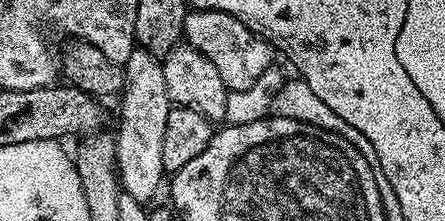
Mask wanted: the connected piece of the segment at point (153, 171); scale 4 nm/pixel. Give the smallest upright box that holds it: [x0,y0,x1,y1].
[115,47,170,205]

